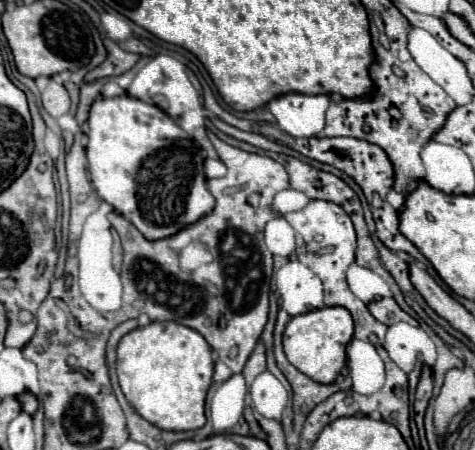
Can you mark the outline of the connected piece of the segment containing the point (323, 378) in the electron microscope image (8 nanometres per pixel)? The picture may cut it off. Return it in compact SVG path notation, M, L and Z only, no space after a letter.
M320 308L300 316L294 316L284 330L282 342L290 364L294 364L302 374L318 380L320 384L332 384L346 364L346 344L352 340L354 324L346 308Z

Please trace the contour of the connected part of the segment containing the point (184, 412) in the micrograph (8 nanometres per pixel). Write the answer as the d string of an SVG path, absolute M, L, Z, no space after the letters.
M150 322L144 328L132 330L118 344L116 370L126 400L150 424L162 430L198 430L206 424L204 400L212 382L214 360L212 360L212 348L196 330L176 322Z

